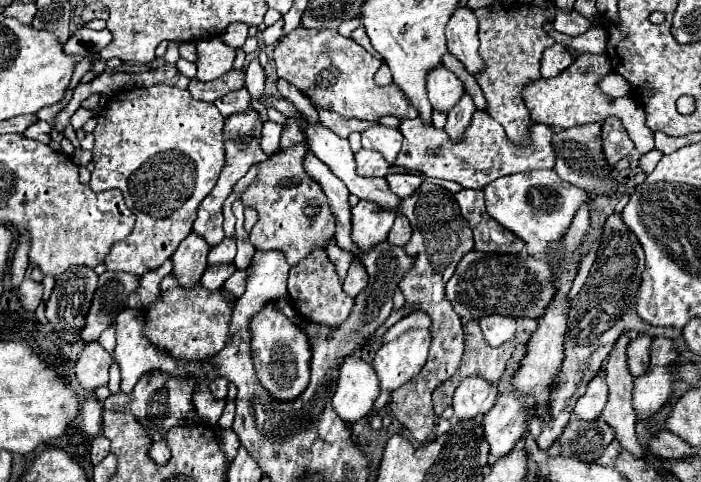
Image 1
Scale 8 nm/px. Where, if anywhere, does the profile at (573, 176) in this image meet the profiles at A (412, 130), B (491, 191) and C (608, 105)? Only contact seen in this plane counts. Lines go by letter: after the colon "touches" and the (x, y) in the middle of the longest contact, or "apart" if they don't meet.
A: touches (554, 150)
B: touches (571, 183)
C: touches (583, 124)

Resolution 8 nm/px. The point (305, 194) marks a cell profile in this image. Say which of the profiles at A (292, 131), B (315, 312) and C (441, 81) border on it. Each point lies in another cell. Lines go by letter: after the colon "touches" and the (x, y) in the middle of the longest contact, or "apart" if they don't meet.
A: touches (293, 144)
B: touches (307, 255)
C: apart

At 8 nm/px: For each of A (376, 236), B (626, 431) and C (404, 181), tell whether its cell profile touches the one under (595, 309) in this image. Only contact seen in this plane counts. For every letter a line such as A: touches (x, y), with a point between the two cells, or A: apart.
A: apart
B: touches (611, 349)
C: apart

